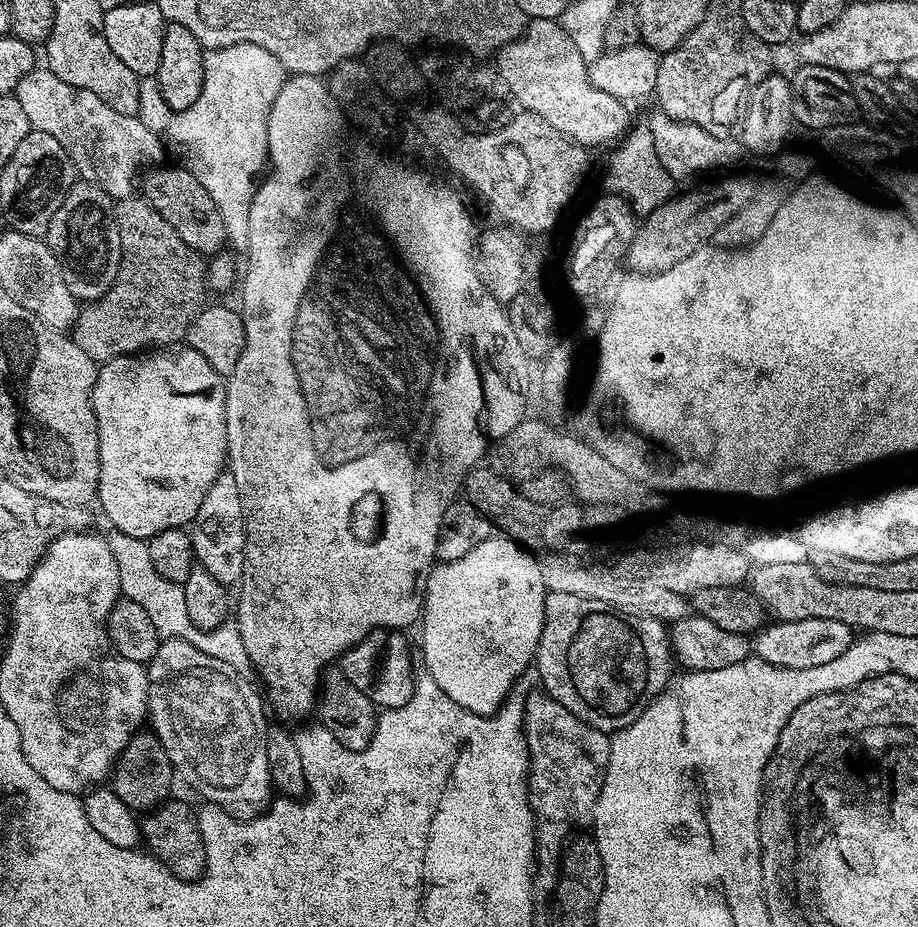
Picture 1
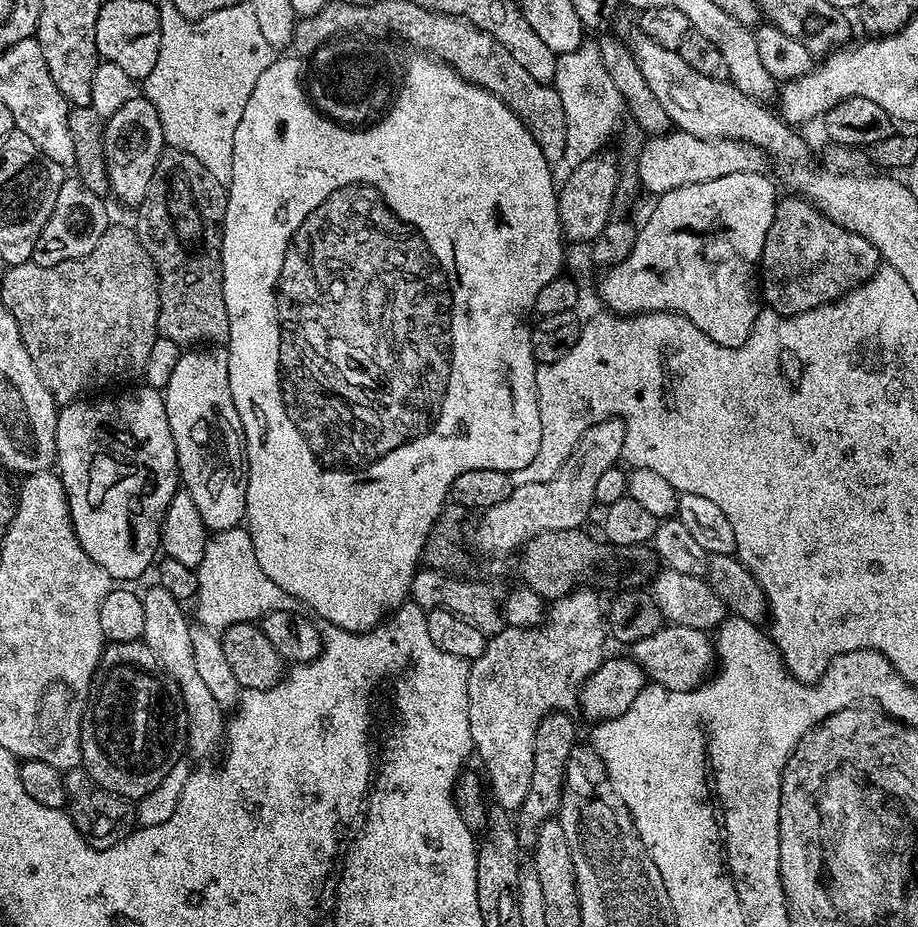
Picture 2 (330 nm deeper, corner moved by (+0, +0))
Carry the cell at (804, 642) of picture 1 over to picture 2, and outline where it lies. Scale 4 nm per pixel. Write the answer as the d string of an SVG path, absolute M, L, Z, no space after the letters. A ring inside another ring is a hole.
M668 624L650 638L642 638L631 645L630 656L640 664L645 677L653 685L669 692L689 692L691 688L705 683L706 677L713 671L716 650L713 637L705 629Z

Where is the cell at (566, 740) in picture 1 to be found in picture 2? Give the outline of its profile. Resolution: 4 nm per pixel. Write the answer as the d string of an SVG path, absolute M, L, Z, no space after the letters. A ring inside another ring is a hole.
M584 586L551 601L543 621L536 627L506 626L485 643L483 654L471 661L468 669L468 713L472 746L475 755L480 755L488 771L486 784L491 799L496 799L493 800L495 807L504 808L509 814L519 813L526 798L526 790L530 790L534 734L538 730L538 722L542 722L542 718L551 712L571 713L577 707L581 686L606 659L606 616L595 594L591 587Z

